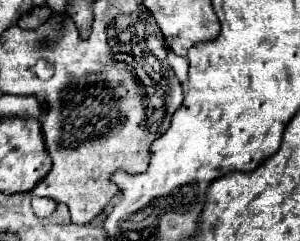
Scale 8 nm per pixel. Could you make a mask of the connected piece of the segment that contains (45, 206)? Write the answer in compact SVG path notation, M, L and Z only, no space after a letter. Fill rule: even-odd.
M33 196L33 212L37 216L51 216L55 212L55 208L57 208L57 200Z

